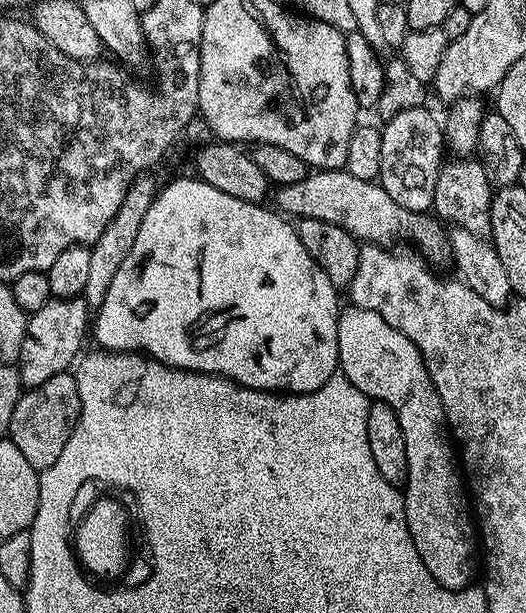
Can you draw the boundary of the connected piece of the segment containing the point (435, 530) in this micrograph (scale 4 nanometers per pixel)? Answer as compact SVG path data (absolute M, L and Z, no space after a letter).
M351 304L348 305L348 307L348 310L346 307L339 311L339 323L337 324L337 348L339 349L338 369L348 380L350 380L350 382L353 383L353 385L357 388L361 388L361 392L366 394L368 398L376 402L389 404L389 408L393 408L393 412L397 412L397 424L401 424L401 436L405 436L407 480L405 483L405 493L403 494L403 507L405 508L405 516L407 517L409 536L413 540L413 544L417 548L417 552L425 564L425 568L429 568L433 580L439 586L442 586L444 590L466 590L468 586L472 585L473 578L471 578L471 573L474 572L475 566L477 570L477 530L471 519L473 510L469 505L469 494L465 489L465 478L461 473L460 463L457 461L457 450L453 445L452 431L447 425L447 417L443 411L441 396L437 394L437 388L427 371L427 365L423 359L423 353L413 344L413 340L409 340L409 336L397 332L397 328L393 328L393 324L385 324L385 320L381 320L381 316L377 316L377 312L373 312L369 308L365 308L358 304Z

